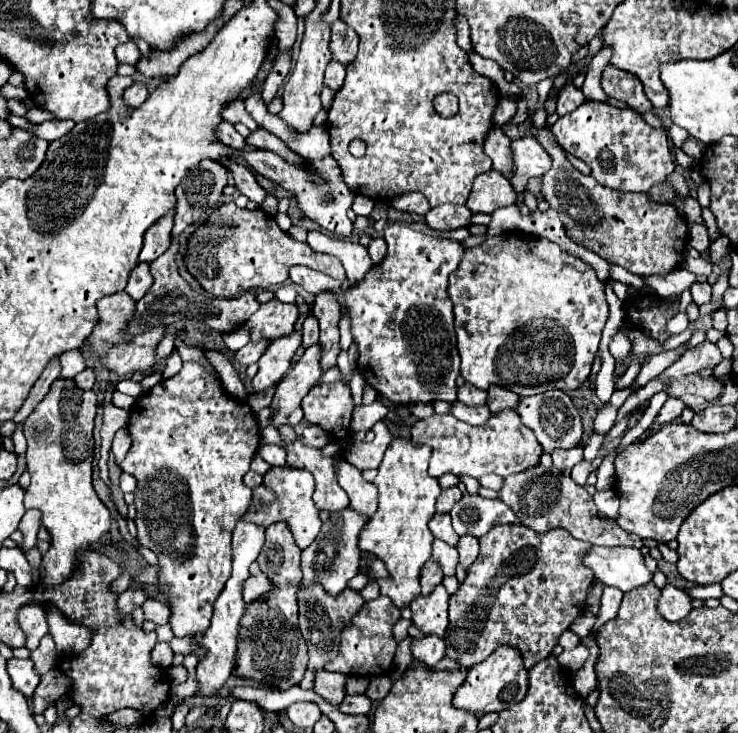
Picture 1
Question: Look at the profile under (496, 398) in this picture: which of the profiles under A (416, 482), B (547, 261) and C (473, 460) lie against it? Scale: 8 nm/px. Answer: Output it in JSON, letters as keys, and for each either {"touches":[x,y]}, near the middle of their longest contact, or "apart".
{"A":"apart","B":{"touches":[506,388]},"C":{"touches":[503,409]}}

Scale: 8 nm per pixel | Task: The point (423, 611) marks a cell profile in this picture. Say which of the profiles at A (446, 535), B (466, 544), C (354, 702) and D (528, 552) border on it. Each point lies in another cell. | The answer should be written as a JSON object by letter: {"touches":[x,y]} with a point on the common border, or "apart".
{"A":"apart","B":"apart","C":"apart","D":{"touches":[448,617]}}

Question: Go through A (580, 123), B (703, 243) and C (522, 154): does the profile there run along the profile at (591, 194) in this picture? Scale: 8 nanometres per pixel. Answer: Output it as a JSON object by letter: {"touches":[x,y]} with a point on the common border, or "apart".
{"A":{"touches":[615,188]},"B":{"touches":[687,234]},"C":{"touches":[545,150]}}

